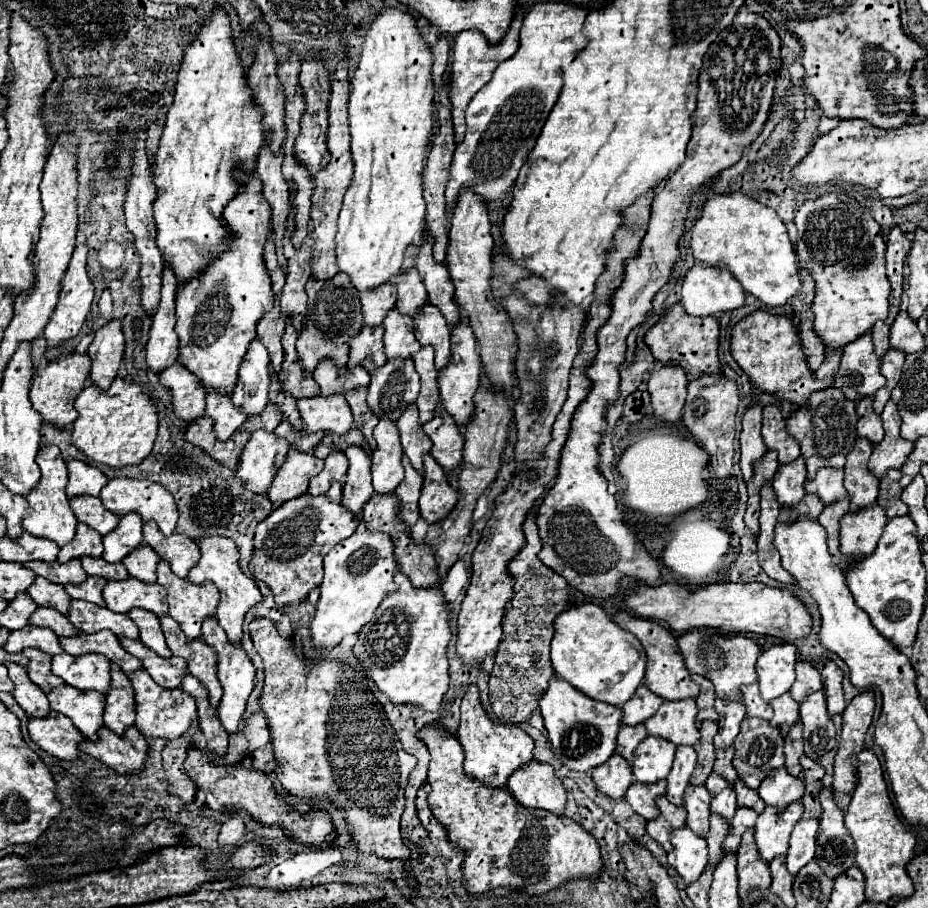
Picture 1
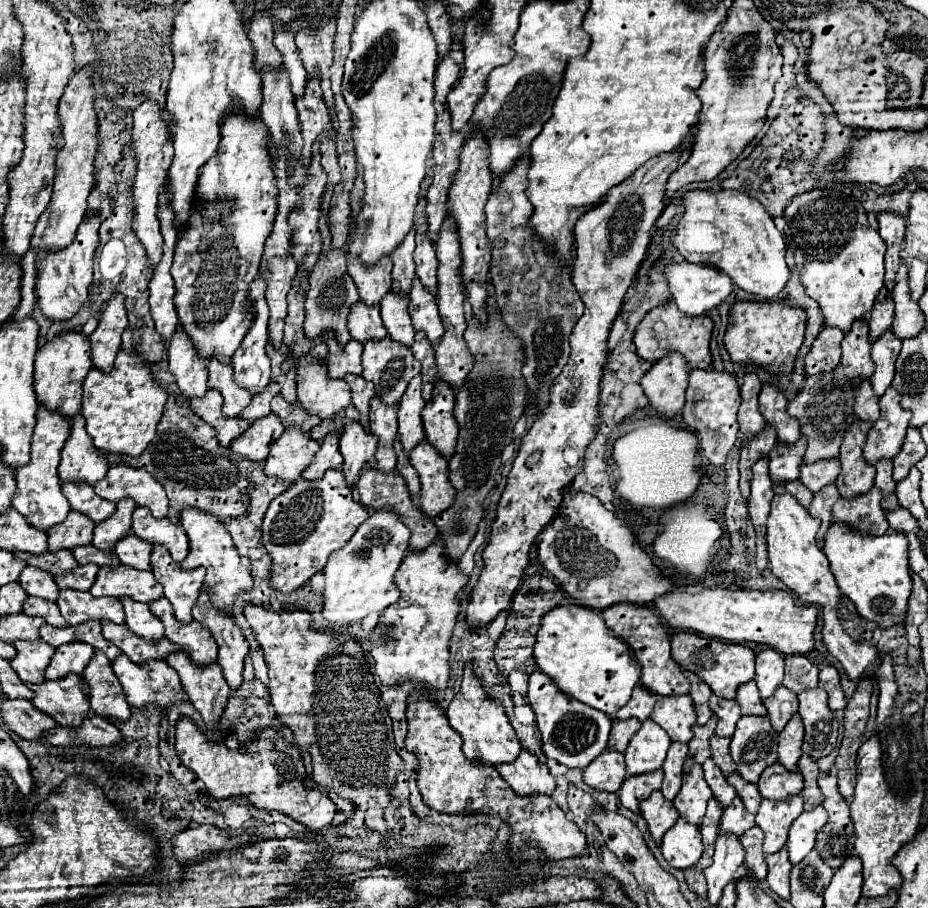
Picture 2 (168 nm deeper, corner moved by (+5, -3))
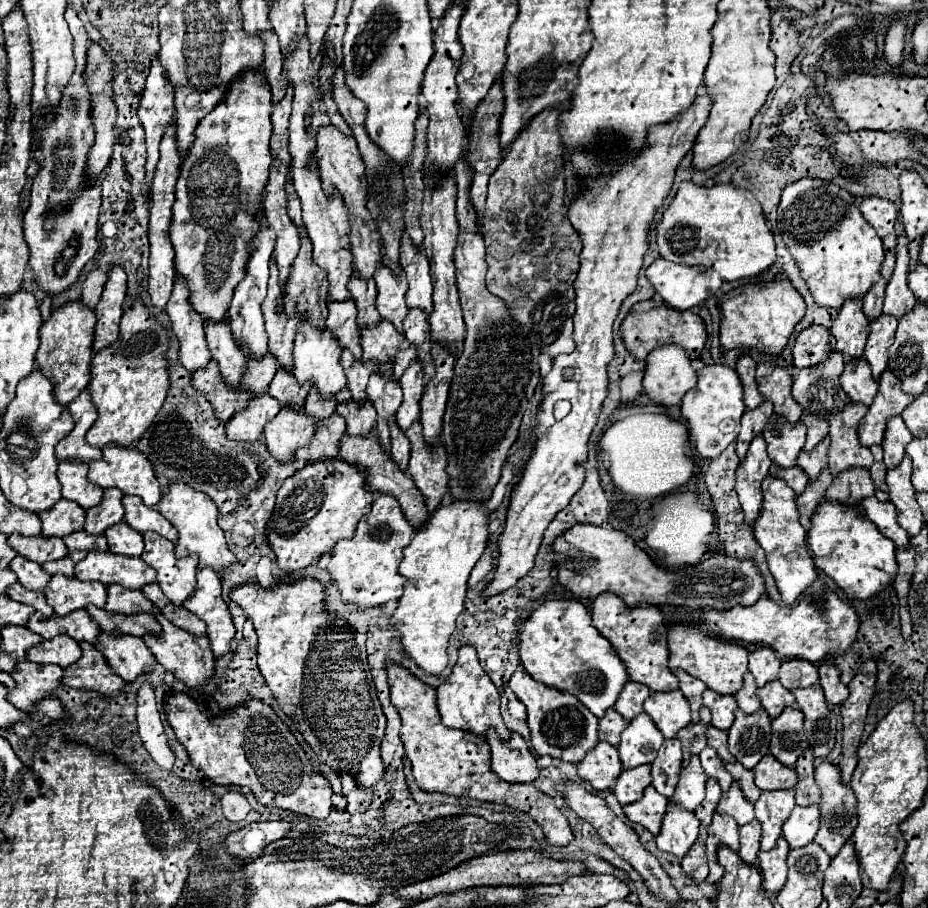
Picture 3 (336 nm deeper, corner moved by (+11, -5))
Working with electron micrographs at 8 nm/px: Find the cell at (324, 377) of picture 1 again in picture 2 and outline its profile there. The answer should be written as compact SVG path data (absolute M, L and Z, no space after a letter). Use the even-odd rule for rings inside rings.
M328 331L326 341L332 341L332 343L328 343L330 377L342 379L346 373L354 373L354 375L362 373L362 363L360 363L360 357L362 357L362 351L364 351L362 343L350 339L346 345L340 345L334 337L334 331Z

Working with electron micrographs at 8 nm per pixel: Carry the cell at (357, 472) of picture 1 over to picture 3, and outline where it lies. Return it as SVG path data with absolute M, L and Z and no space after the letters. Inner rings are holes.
M350 401L348 405L338 405L338 415L346 419L346 435L348 437L366 437L376 423L376 411L368 401L364 405L356 405Z

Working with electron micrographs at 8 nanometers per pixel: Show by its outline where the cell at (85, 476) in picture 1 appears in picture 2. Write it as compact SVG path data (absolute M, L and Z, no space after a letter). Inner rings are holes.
M82 415L74 417L72 435L62 449L62 459L58 465L60 481L86 481L94 485L108 471L108 459L102 451L98 451L90 443L90 435L86 435L86 421Z

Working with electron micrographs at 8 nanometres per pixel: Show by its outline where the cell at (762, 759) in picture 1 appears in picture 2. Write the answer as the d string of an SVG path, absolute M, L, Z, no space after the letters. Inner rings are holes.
M742 717L732 735L730 751L738 765L738 773L750 781L758 783L760 773L778 761L778 733L766 717Z

